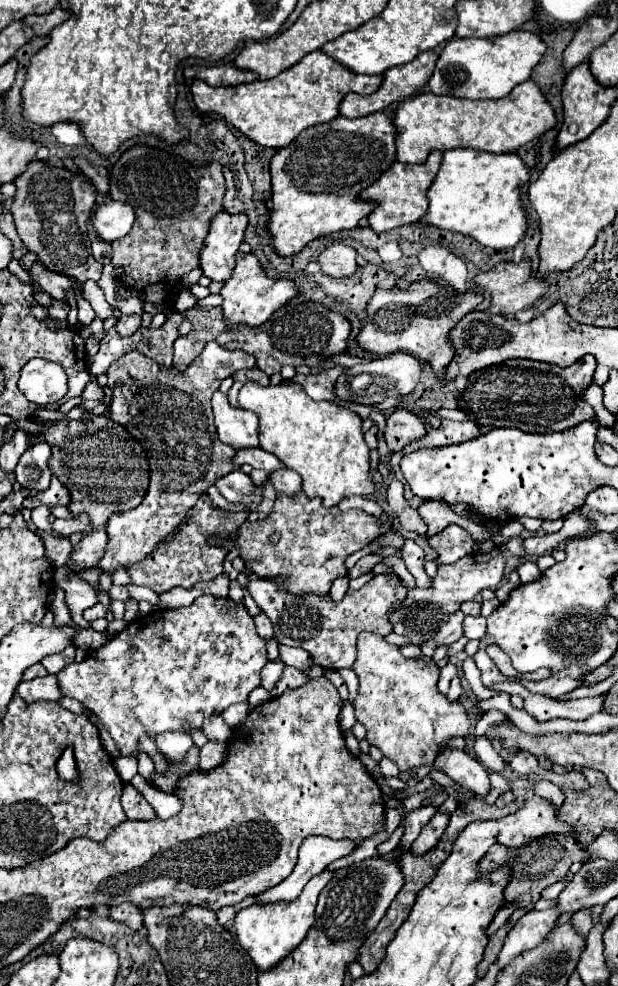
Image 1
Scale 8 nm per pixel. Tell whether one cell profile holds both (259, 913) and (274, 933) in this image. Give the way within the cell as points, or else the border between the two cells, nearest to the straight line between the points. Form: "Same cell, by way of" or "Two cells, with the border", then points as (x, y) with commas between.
Same cell, by way of (261, 927)

